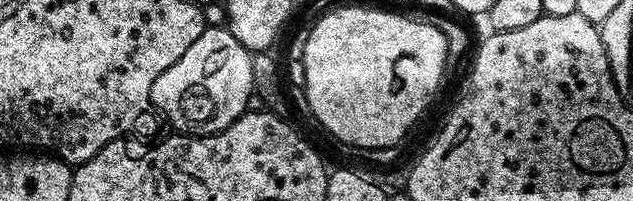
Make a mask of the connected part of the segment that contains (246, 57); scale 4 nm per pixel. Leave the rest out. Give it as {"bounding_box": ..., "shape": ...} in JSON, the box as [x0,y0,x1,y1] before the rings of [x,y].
{"bounding_box":[150,26,254,135],"shape":[[[207,26],[206,31],[192,41],[188,53],[156,77],[150,102],[166,114],[175,132],[214,135],[246,114],[254,94],[252,52],[240,45],[225,26]]]}

